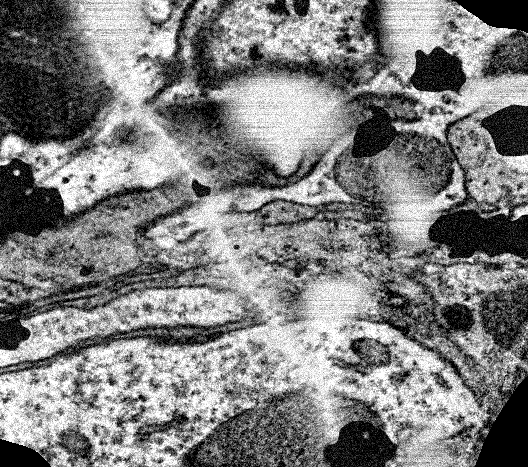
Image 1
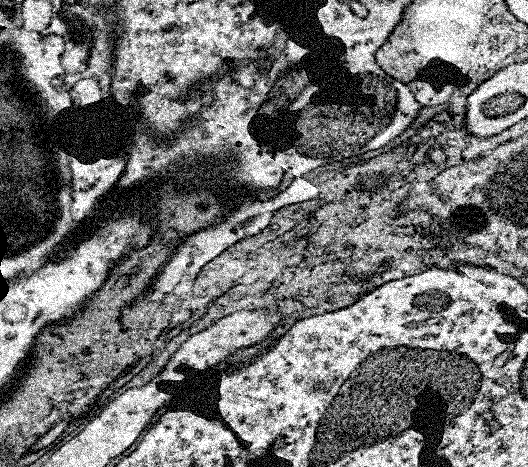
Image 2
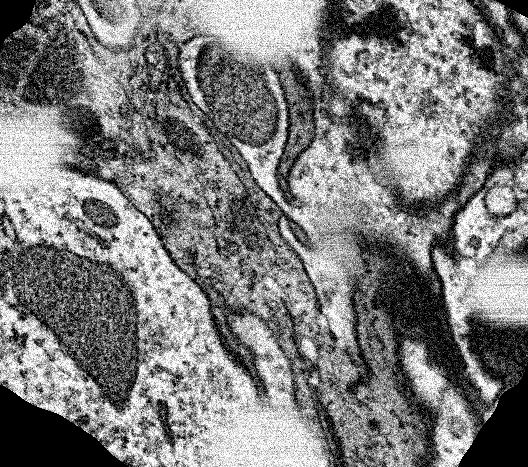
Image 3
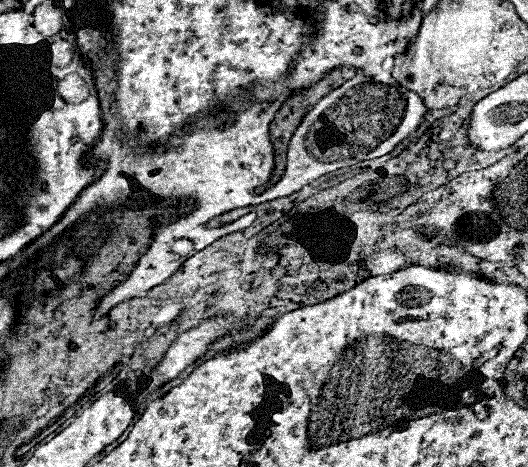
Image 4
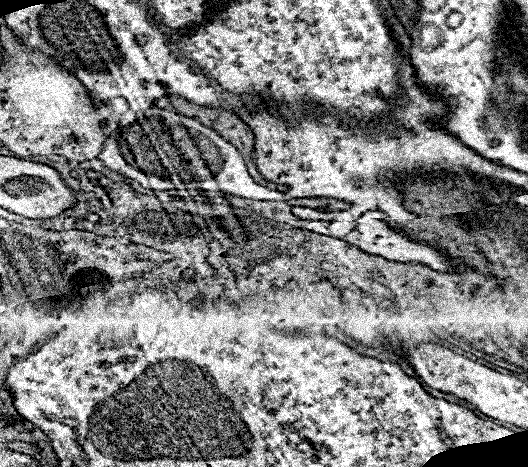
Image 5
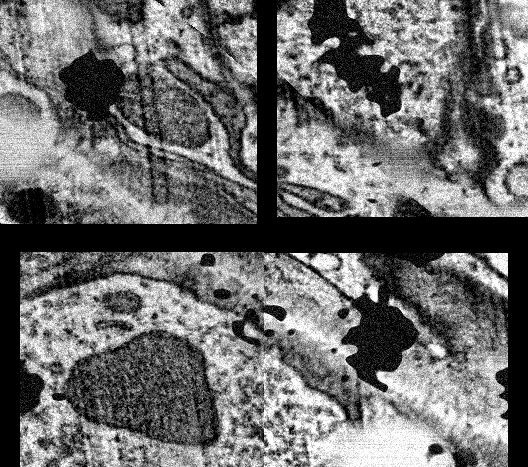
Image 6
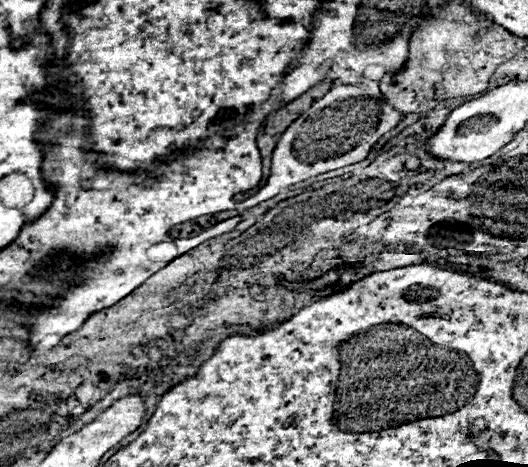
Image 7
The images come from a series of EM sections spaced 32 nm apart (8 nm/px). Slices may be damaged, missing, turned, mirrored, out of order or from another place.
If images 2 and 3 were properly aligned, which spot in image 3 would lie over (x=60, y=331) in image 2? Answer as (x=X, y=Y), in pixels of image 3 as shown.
(x=406, y=419)

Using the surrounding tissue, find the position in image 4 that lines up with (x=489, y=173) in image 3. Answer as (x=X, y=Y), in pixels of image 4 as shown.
(x=97, y=70)

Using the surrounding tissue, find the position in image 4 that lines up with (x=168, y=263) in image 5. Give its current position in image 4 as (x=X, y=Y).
(x=388, y=230)

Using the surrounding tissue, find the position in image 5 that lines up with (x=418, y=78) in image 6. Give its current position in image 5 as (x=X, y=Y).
(x=365, y=49)

